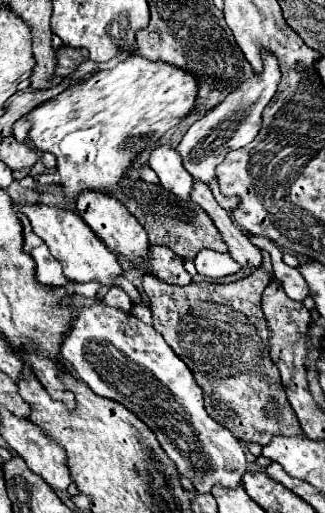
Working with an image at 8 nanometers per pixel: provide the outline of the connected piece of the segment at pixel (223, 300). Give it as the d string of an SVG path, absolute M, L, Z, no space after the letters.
M264 260L262 268L254 270L250 276L230 284L204 280L190 282L188 286L170 286L152 274L144 274L144 292L150 298L152 326L194 372L196 382L204 390L206 412L218 424L226 426L238 440L258 442L262 446L266 446L274 436L304 436L282 388L278 366L270 360L270 328L262 312L262 292L272 276L274 272L270 260Z

